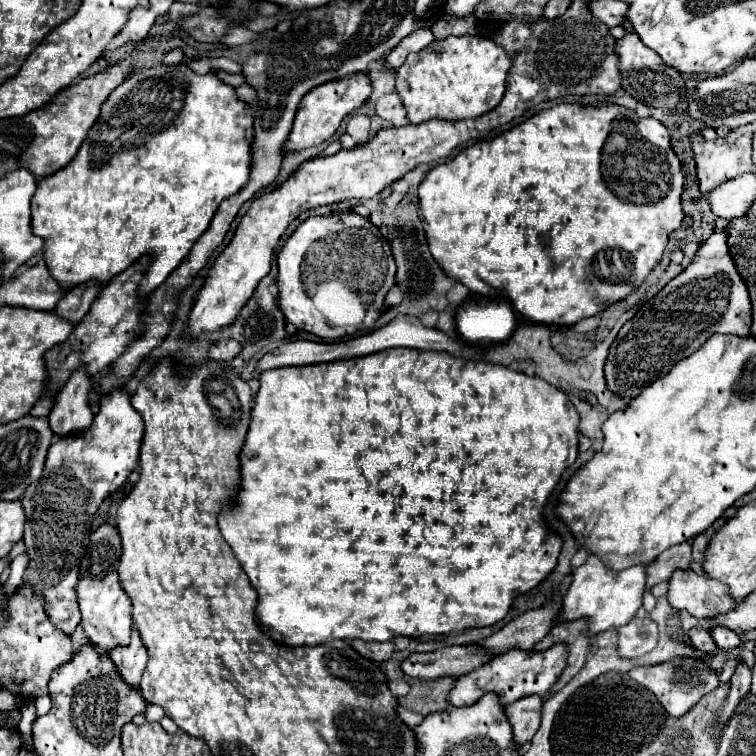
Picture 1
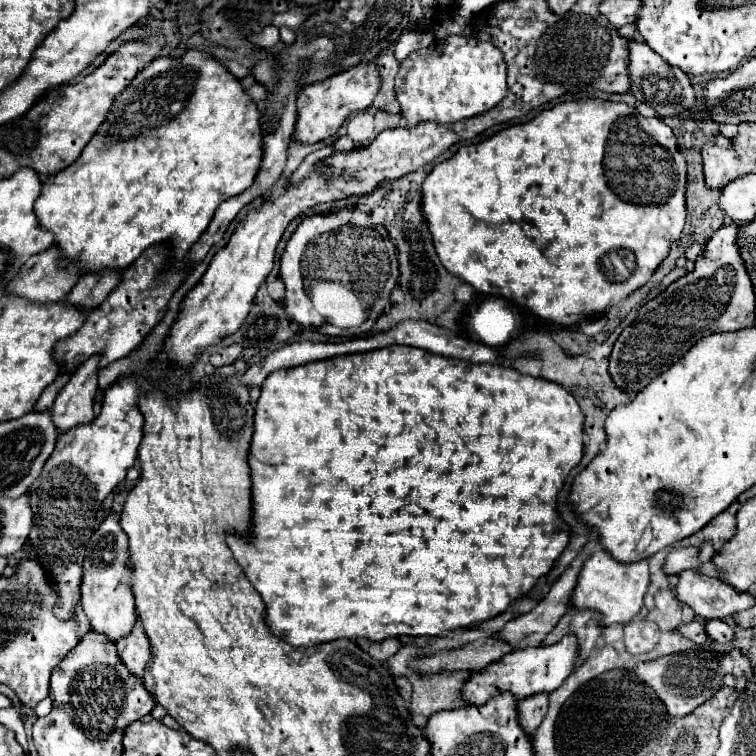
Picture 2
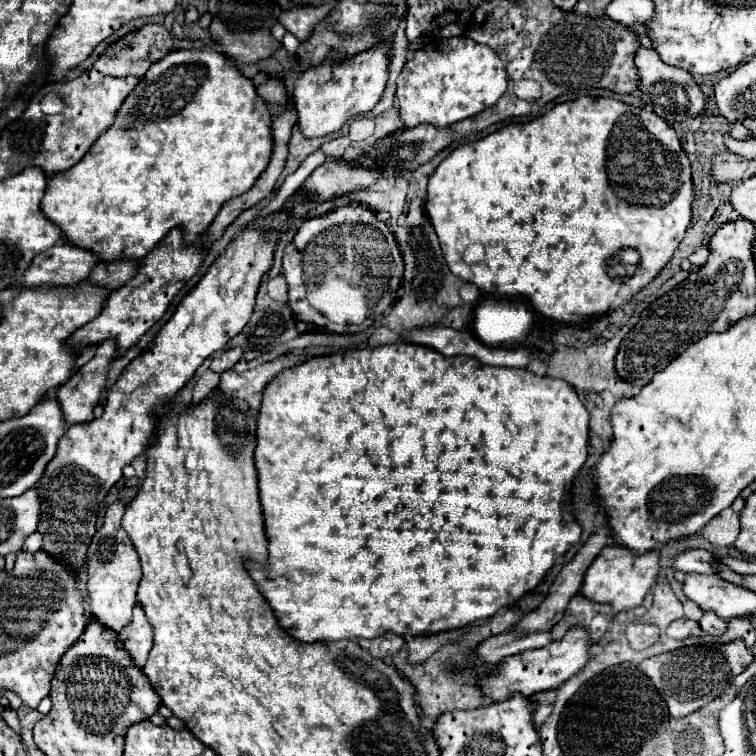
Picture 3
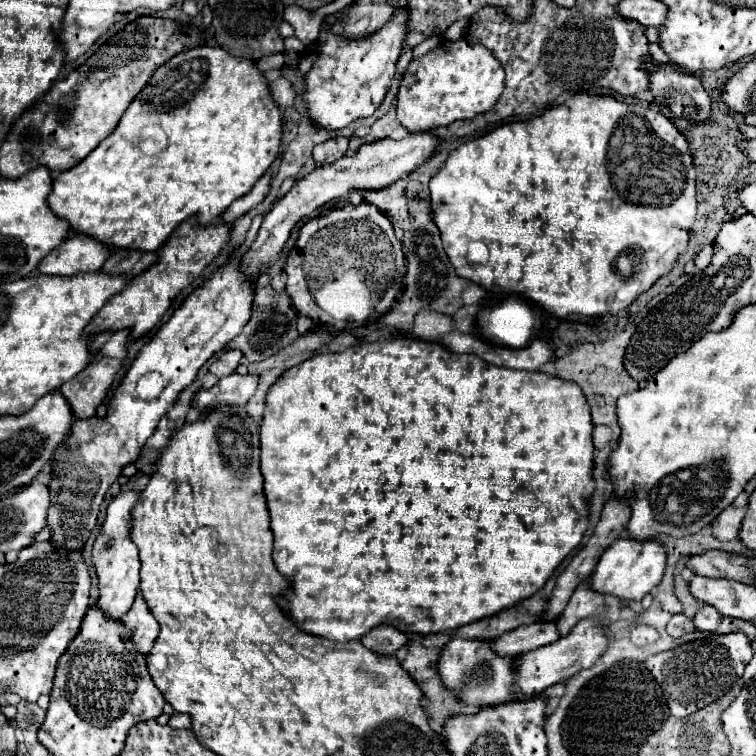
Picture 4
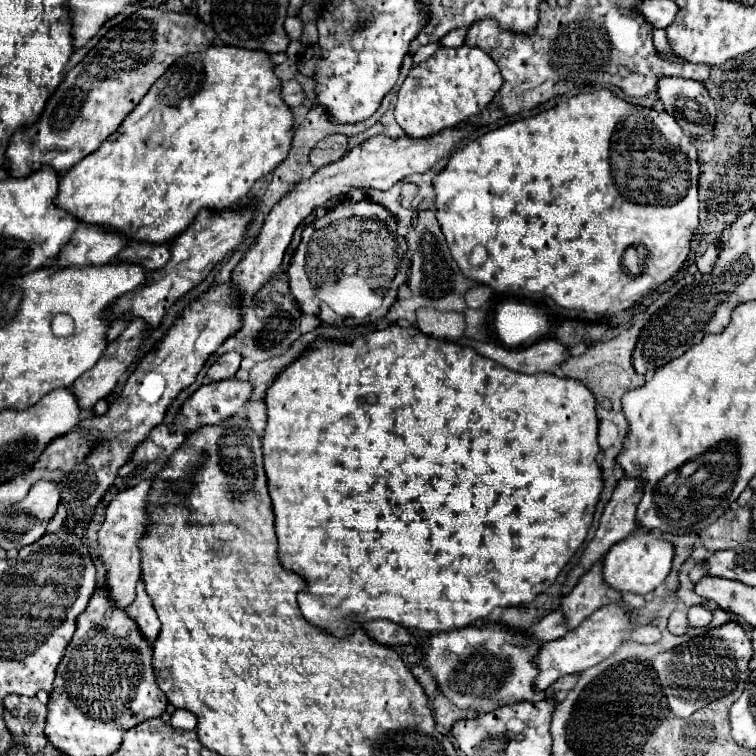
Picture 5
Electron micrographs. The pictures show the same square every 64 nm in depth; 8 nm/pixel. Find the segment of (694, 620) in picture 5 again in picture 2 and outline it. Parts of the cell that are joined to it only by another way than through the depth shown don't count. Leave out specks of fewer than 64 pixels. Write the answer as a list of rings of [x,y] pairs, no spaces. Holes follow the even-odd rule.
[[[710,620],[704,624],[704,628],[708,630],[708,636],[720,644],[734,640],[734,628],[730,624],[726,624],[724,620]]]

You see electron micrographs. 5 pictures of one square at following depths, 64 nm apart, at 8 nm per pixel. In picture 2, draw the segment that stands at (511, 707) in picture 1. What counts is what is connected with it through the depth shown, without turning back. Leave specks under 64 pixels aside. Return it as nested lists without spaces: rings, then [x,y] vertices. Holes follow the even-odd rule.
[[[534,694],[534,696],[528,696],[524,700],[518,700],[516,710],[518,710],[520,728],[524,728],[524,732],[528,736],[532,736],[546,716],[548,694]]]

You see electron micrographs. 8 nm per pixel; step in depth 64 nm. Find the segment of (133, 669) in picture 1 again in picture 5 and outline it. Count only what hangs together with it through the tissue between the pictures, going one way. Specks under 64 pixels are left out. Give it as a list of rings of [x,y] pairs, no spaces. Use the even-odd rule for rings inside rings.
[[[142,580],[136,586],[136,600],[124,610],[140,628],[140,634],[148,644],[152,644],[160,632],[160,620],[152,608],[152,602],[148,600],[148,594],[144,592]]]

